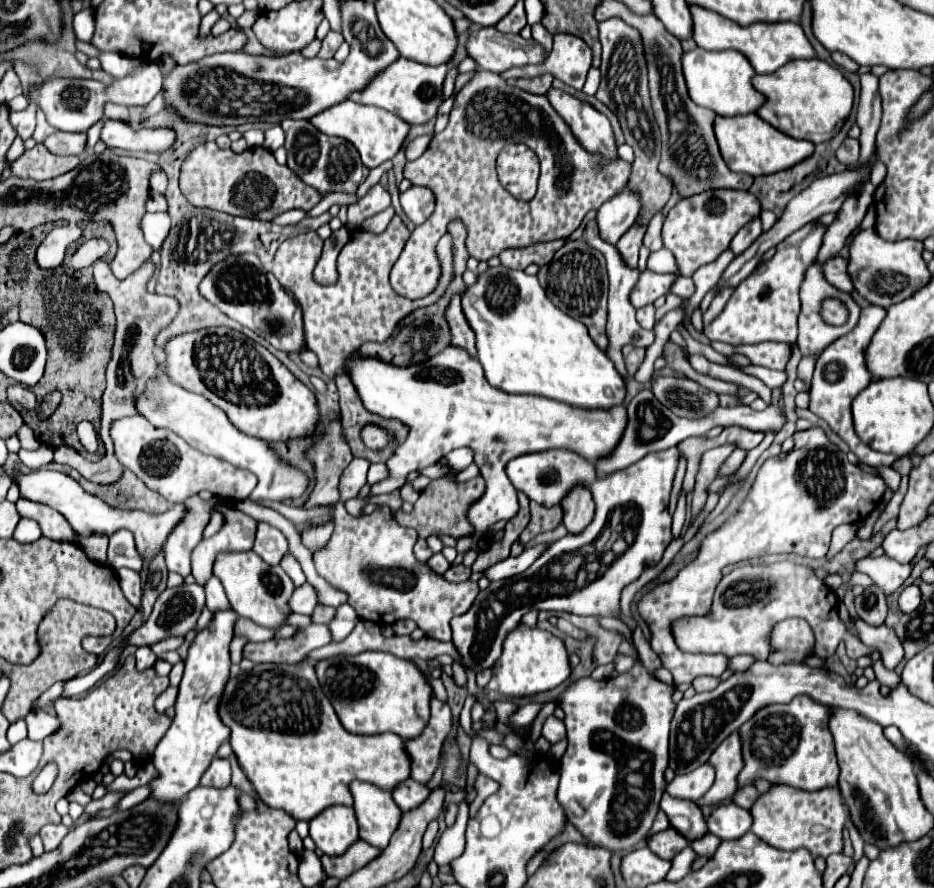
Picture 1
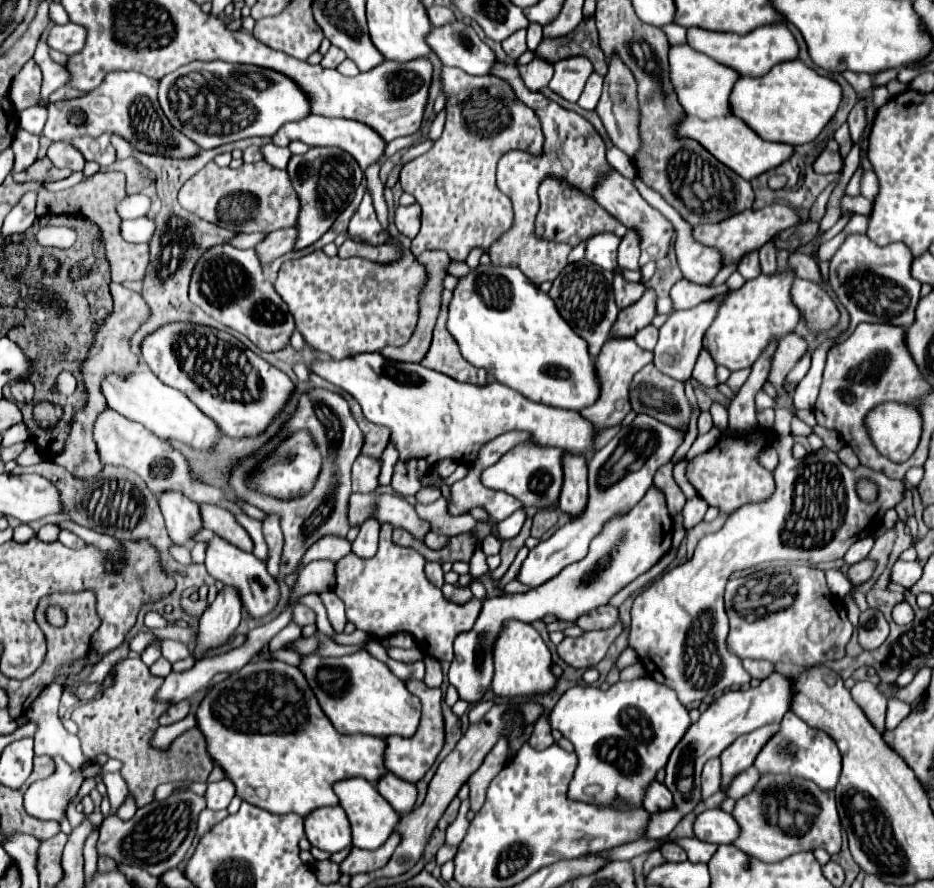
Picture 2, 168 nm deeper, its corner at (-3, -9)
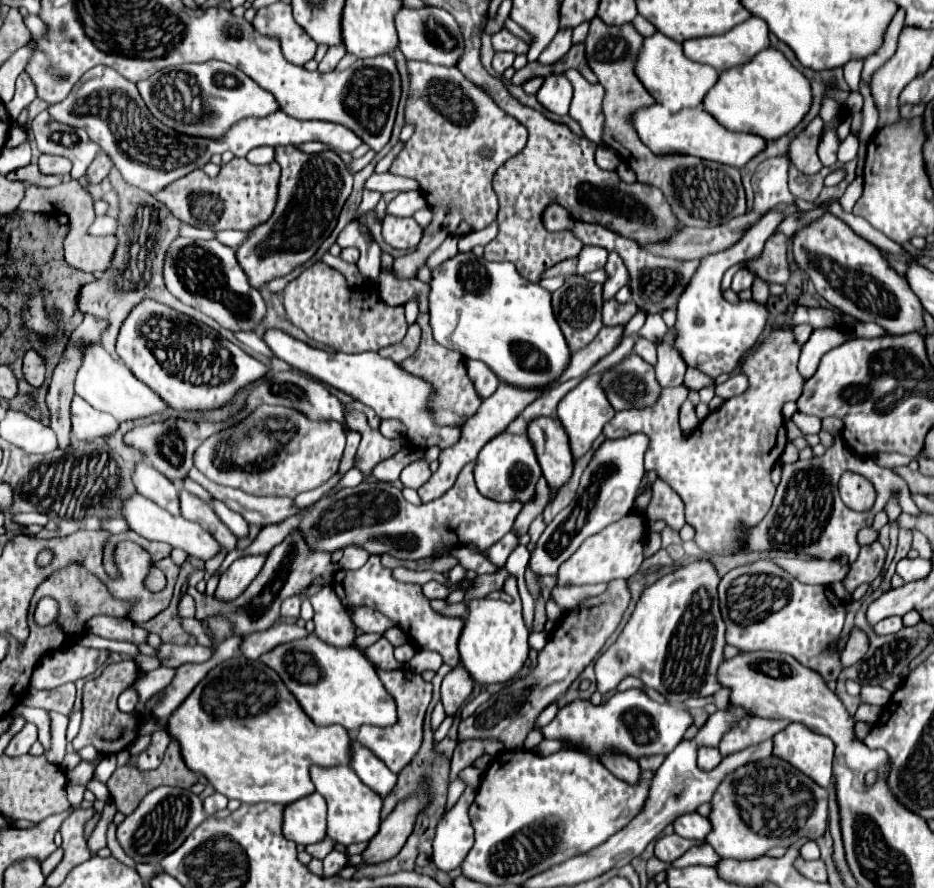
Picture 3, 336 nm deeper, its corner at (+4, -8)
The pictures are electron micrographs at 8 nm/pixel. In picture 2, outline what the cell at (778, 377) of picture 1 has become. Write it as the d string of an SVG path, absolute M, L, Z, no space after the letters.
M807 352L807 354L797 362L797 366L793 366L793 370L787 374L787 380L789 380L789 382L801 382L801 378L809 372L809 366L811 366L811 354Z

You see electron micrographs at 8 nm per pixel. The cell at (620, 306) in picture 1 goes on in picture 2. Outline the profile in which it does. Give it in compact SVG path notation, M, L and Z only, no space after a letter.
M617 338L617 340L609 340L605 342L601 354L595 358L595 374L597 374L597 382L599 382L599 398L595 404L579 410L579 414L593 426L593 432L599 436L605 428L617 426L621 424L621 420L631 412L629 406L629 382L633 378L635 372L639 372L645 364L649 364L653 360L653 354L647 350L641 350L635 340L627 340L627 338Z

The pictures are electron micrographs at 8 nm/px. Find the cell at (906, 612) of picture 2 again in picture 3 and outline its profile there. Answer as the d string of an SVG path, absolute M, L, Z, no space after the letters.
M886 617L874 625L874 631L878 635L890 635L890 633L896 633L900 629L902 629L902 617Z

